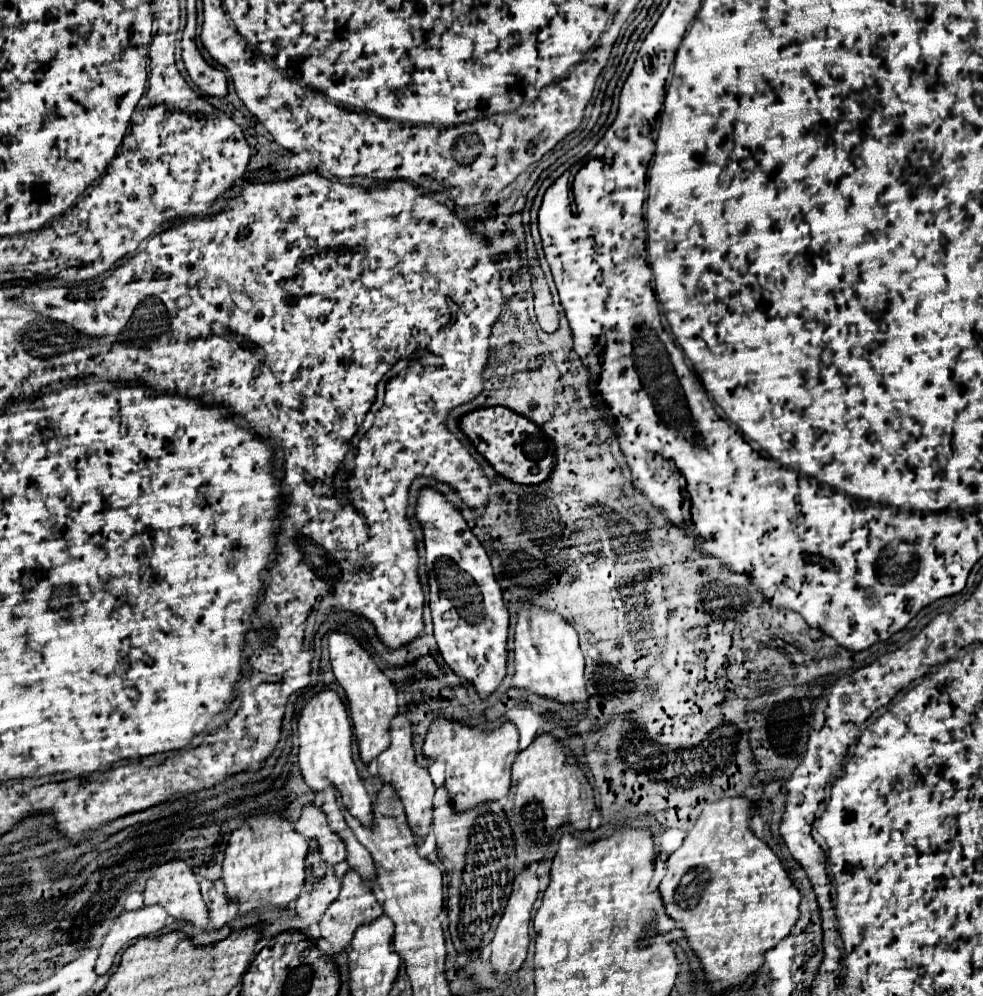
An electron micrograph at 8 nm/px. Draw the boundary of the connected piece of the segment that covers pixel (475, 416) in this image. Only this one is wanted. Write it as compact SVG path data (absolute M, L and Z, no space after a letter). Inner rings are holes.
M489 406L489 408L477 408L473 412L467 412L459 420L459 428L463 434L473 442L477 452L493 466L493 470L511 482L519 484L539 484L549 478L553 470L553 444L551 440L525 416L515 414L509 408L503 406ZM535 434L535 460L527 454L525 446Z

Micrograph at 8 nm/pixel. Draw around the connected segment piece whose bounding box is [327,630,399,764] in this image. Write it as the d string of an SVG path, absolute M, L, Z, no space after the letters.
M335 630L335 632L329 632L327 638L329 638L329 656L331 656L333 674L345 690L359 752L363 762L369 764L375 756L379 756L389 746L389 732L387 732L389 722L399 712L397 690L393 682L383 674L383 670L379 670L373 656L359 644L355 636Z

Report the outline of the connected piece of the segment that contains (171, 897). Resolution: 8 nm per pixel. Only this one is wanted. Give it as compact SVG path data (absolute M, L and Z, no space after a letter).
M171 860L155 868L155 874L147 880L145 886L145 904L161 904L169 916L175 920L189 920L199 928L209 926L209 912L199 892L199 882L185 860Z

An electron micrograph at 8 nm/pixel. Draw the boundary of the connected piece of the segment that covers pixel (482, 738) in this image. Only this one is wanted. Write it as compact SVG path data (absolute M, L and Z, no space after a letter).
M435 716L423 744L423 754L445 760L445 786L451 802L457 810L467 810L489 800L499 800L509 792L511 764L517 756L517 726L503 722L495 730L481 730L449 716Z

